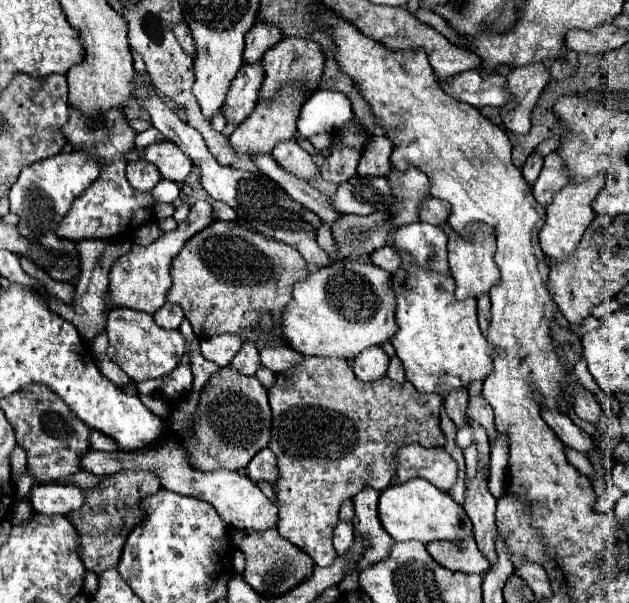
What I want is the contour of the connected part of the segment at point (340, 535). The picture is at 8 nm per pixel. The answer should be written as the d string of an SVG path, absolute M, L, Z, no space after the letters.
M338 522L334 528L334 548L338 556L346 556L354 544L354 528L352 524Z

